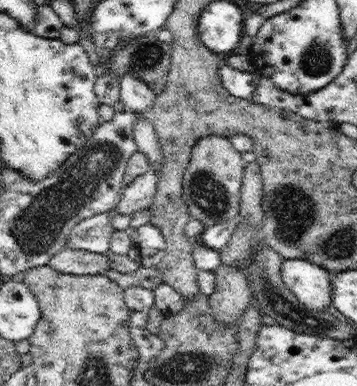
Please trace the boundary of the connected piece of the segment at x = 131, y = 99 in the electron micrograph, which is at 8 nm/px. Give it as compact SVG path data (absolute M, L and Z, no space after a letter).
M125 73L120 78L120 101L126 109L151 114L156 94L151 87L135 77L133 73Z

